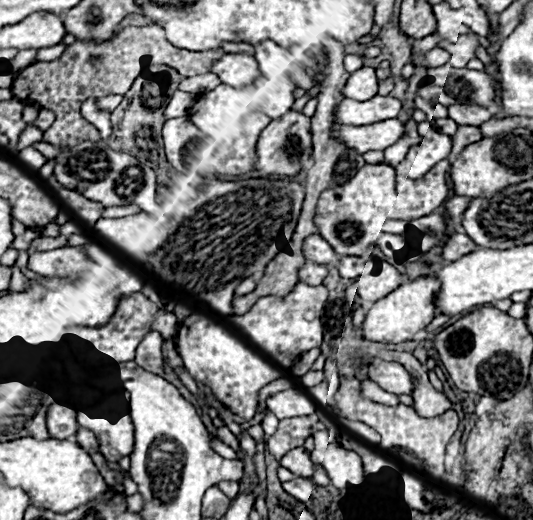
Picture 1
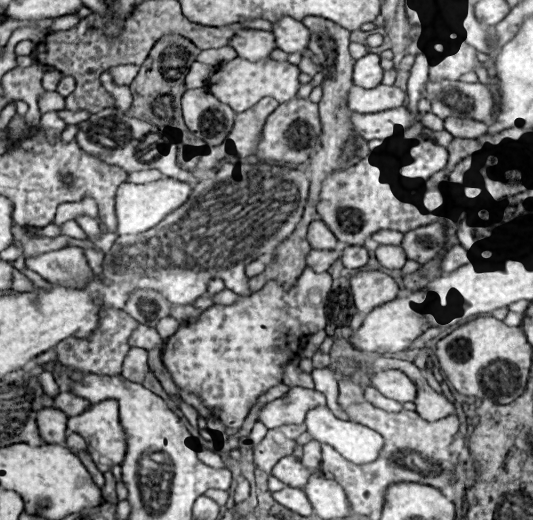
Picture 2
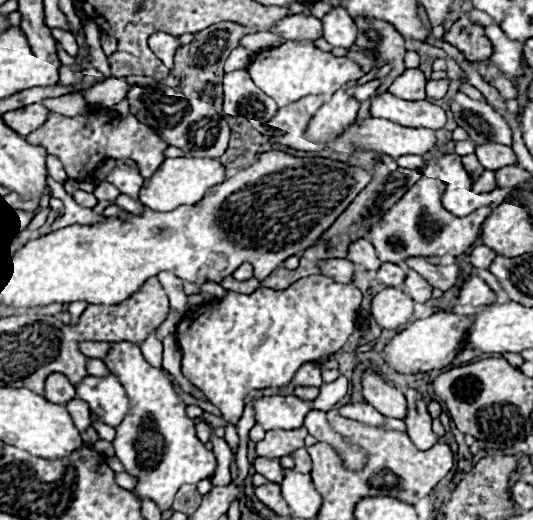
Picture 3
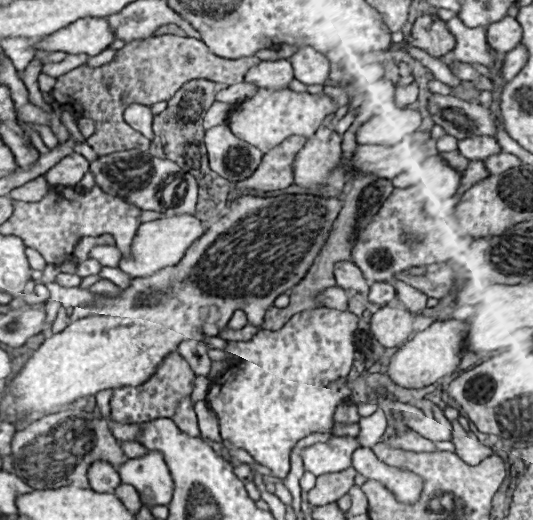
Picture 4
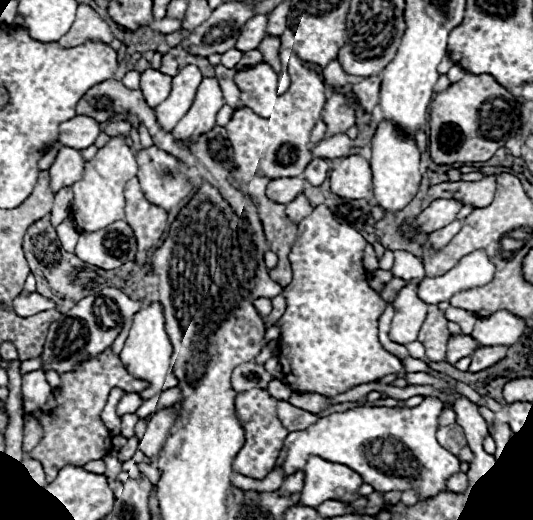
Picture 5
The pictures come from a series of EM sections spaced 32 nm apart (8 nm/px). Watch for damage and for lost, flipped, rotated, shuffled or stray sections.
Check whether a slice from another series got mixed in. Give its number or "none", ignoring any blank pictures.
none

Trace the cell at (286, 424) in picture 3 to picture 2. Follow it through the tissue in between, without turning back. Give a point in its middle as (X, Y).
(290, 410)

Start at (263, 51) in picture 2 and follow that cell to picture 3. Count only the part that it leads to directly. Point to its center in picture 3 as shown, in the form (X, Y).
(298, 26)

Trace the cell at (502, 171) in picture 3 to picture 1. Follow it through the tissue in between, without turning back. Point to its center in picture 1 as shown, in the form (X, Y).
(494, 127)

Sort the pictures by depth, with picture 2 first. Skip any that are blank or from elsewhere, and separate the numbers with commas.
2, 1, 5, 4, 3

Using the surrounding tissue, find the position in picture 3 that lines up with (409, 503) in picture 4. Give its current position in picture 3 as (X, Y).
(353, 473)

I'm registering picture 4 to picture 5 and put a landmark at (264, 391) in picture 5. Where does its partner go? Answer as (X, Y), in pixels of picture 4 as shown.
(191, 374)

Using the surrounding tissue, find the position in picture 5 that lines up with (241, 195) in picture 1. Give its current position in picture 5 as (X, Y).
(182, 240)

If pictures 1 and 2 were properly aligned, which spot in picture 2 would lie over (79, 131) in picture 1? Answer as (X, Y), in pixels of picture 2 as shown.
(98, 100)

